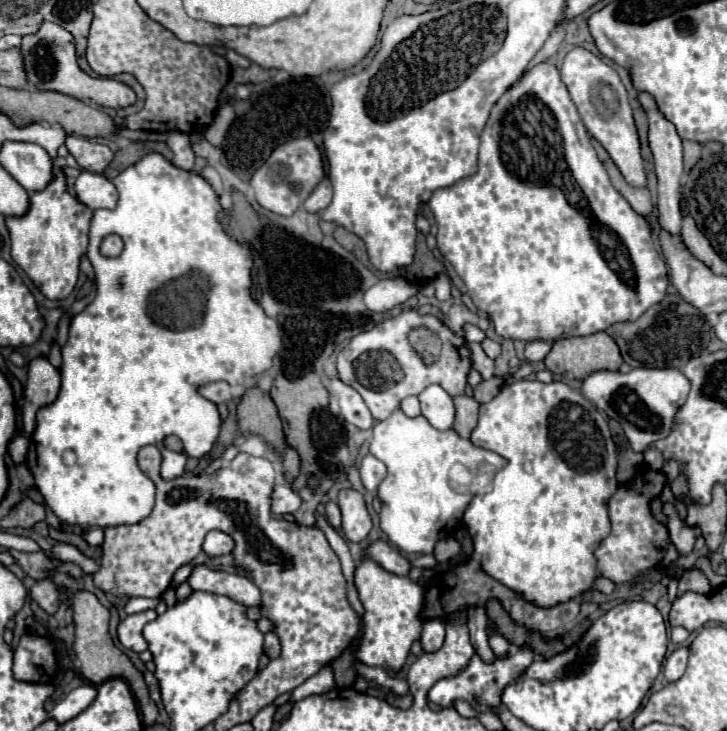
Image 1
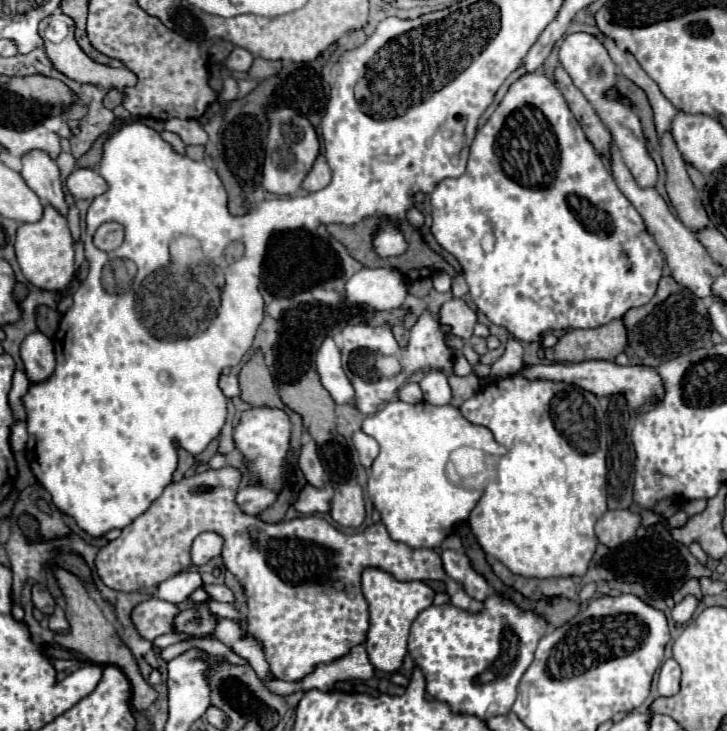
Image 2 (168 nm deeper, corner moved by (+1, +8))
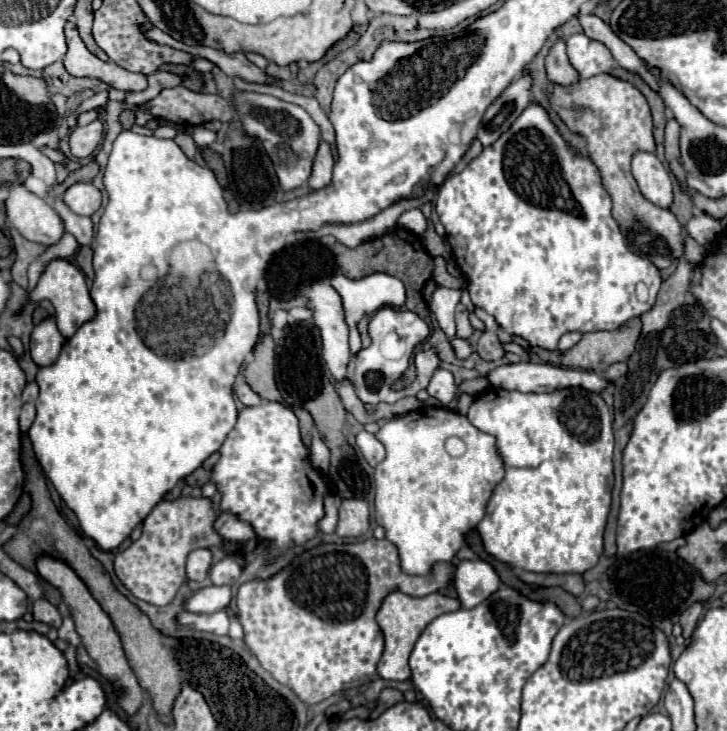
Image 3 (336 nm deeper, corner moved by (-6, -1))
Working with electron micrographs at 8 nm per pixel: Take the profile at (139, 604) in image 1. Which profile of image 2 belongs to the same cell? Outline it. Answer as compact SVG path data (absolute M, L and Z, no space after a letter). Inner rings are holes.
M182 571L160 583L156 597L170 603L184 603L200 587L202 587L202 577L198 571Z

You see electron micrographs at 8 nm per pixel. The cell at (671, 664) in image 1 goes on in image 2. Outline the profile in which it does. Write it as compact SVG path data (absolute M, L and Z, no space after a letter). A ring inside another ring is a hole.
M668 659L660 669L658 693L662 697L670 697L670 695L676 695L678 691L680 691L680 667L674 659Z

